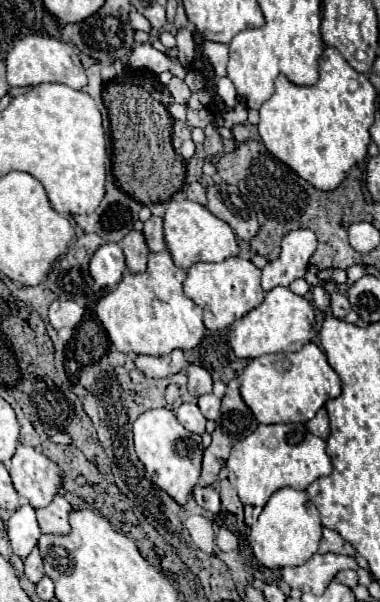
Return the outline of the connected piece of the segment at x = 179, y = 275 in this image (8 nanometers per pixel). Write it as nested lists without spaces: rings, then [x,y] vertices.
[[[168,251],[150,253],[148,269],[144,273],[126,271],[114,291],[104,295],[96,305],[96,315],[102,321],[110,343],[120,353],[166,355],[174,349],[194,349],[206,327],[202,323],[202,309],[184,295],[182,283],[186,271],[176,267]]]

